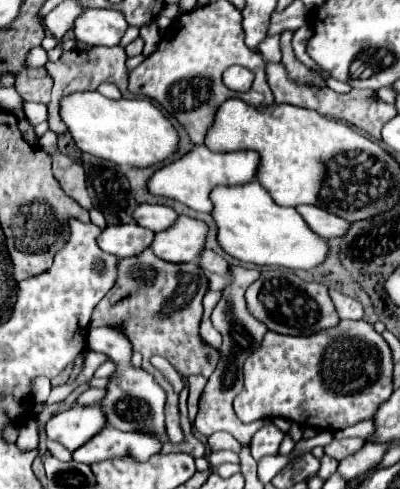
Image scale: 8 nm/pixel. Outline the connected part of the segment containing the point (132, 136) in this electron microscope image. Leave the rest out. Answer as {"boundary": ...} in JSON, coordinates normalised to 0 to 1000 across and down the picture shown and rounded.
{"boundary":[[[193,188],[158,200],[153,241],[198,307],[303,339],[373,344],[428,323],[448,303],[448,274],[438,258],[368,200],[273,204],[248,188]]]}

